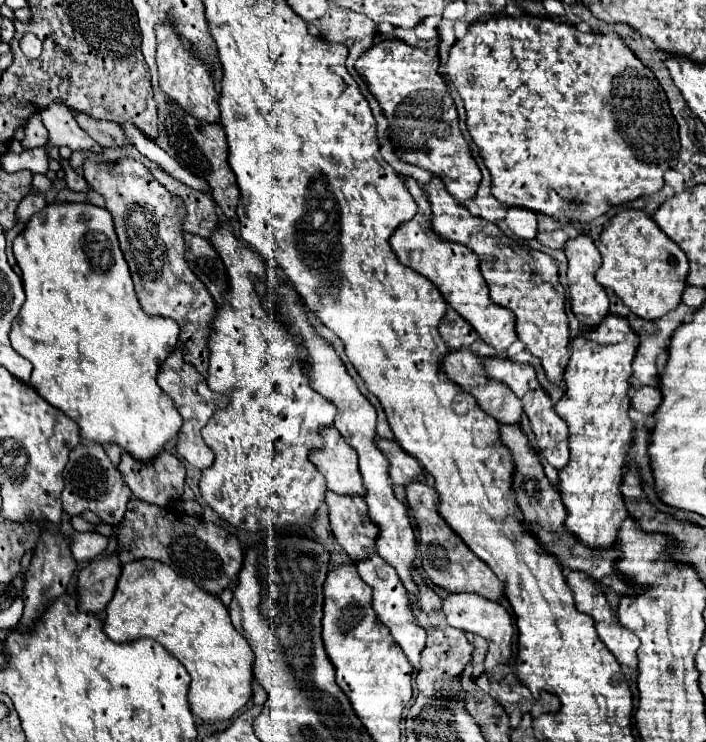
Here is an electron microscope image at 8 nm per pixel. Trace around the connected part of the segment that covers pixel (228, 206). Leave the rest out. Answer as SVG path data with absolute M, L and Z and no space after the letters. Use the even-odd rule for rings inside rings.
M168 99L166 105L158 107L158 137L154 139L168 155L172 155L184 169L202 177L210 183L210 195L224 211L228 219L236 219L236 205L240 199L240 191L236 185L236 177L228 165L228 145L226 135L218 123L204 123L186 113L180 105Z

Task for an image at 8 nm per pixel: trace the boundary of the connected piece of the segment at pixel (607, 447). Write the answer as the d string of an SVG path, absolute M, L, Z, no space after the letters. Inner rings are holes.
M608 315L598 327L582 329L580 337L572 341L570 361L564 371L566 391L564 397L554 405L556 413L566 421L570 429L568 447L570 447L570 463L560 471L560 493L562 501L568 509L566 527L588 547L604 549L610 547L616 539L616 529L628 515L624 507L624 499L620 497L620 483L622 483L622 469L626 465L626 453L632 445L634 437L634 423L628 417L630 397L628 397L628 383L632 375L632 361L638 349L638 337L628 327L628 321L618 315Z

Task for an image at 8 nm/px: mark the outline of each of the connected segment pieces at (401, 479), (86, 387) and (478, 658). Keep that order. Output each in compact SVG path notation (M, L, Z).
M376 437L376 447L388 457L390 461L390 479L394 485L408 485L412 481L426 481L426 473L420 467L420 463L410 457L396 441L390 439L380 439Z
M48 203L40 213L36 213L34 217L30 217L30 221L26 223L24 231L14 239L14 257L20 265L22 271L22 281L24 281L24 289L26 289L26 301L20 309L20 313L16 315L16 319L12 321L12 329L10 329L10 343L14 347L16 353L20 353L22 357L26 357L28 361L32 361L34 371L32 371L32 379L30 385L56 409L64 411L70 419L74 419L80 425L80 437L88 439L90 443L116 443L120 445L124 451L128 451L132 457L136 457L138 461L150 461L154 459L162 449L164 443L168 439L172 439L174 435L178 435L180 427L182 427L182 417L176 409L176 405L170 401L168 395L162 393L162 389L156 383L156 375L158 375L158 365L162 363L162 359L168 357L168 353L174 349L174 345L178 343L178 325L174 319L162 319L162 317L150 317L142 311L138 297L134 293L134 285L130 279L130 271L128 265L124 261L124 255L118 247L118 237L114 233L114 223L112 223L112 215L106 209L94 207L90 203Z
M468 633L468 639L474 645L474 651L472 651L472 667L474 667L472 677L476 679L480 673L484 673L484 657L486 657L488 645L486 645L486 641L480 635L474 635L474 633Z

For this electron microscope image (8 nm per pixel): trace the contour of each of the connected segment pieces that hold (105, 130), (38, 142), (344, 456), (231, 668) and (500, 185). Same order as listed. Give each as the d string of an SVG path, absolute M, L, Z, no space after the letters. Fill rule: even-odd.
M74 111L74 117L82 125L82 129L92 139L96 139L102 147L112 147L114 149L114 147L130 145L130 141L124 135L124 129L118 123L112 123L112 121L96 121L96 119L86 117L82 113L76 113L76 111Z
M36 113L36 115L30 117L28 125L24 127L24 133L26 133L26 137L24 137L24 141L22 141L24 149L44 147L44 145L48 143L48 131L46 131L42 119L40 119L40 113Z
M336 427L324 429L324 449L312 453L312 463L328 481L328 489L336 495L364 495L364 481L358 471L358 457L344 443Z
M140 559L124 565L122 575L118 579L116 593L112 601L106 607L104 617L104 633L116 641L126 643L140 637L150 637L158 641L164 649L168 649L190 673L190 693L188 703L194 715L198 715L202 721L224 721L230 719L238 709L242 709L250 697L252 697L252 663L254 653L250 645L240 637L240 633L234 629L228 617L228 609L218 597L212 597L212 593L204 593L194 581L188 581L186 577L180 577L172 567L152 561L152 559Z
M498 15L486 23L472 23L468 27L468 33L454 43L446 63L446 75L456 85L464 101L464 109L468 115L468 131L480 149L480 157L492 173L492 195L506 207L522 207L534 213L542 213L560 221L562 225L574 221L590 223L592 219L608 213L616 205L660 191L664 187L664 173L670 169L670 163L680 151L678 125L668 107L664 89L660 89L654 73L648 71L648 67L644 67L636 59L636 55L624 45L624 41L620 41L620 35L616 33L582 33L574 25L552 21L548 17Z

